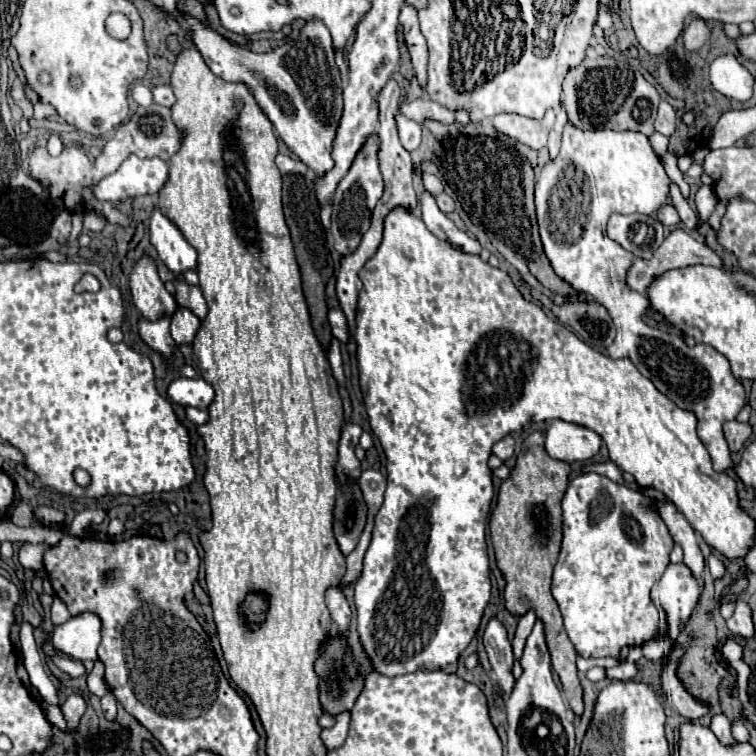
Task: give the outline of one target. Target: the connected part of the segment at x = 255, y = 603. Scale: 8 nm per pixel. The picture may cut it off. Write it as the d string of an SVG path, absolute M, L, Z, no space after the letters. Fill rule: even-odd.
M249 591L243 603L239 605L239 615L243 617L245 627L251 631L263 627L267 619L267 611L269 611L269 597L267 593L261 591Z

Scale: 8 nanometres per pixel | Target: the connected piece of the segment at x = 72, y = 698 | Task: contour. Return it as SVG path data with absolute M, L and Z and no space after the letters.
M71 693L71 695L67 697L67 701L61 705L61 711L63 711L65 719L67 719L67 728L71 731L76 729L79 723L79 717L81 717L83 711L85 711L85 701L83 701L83 697L81 697L79 693Z

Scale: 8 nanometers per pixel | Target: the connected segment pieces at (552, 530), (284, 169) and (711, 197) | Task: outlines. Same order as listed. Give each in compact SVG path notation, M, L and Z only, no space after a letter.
M531 433L517 455L517 463L511 475L501 483L497 507L491 513L491 541L495 547L495 557L501 573L507 579L505 587L505 605L511 613L523 615L527 609L535 609L537 617L545 623L545 639L551 653L551 665L557 671L563 695L569 701L571 709L583 713L583 691L575 667L575 649L565 633L563 617L557 607L557 601L551 595L551 573L557 563L561 547L561 499L569 483L571 467L565 461L557 461L545 451L545 433Z
M279 153L279 155L275 157L275 163L277 163L277 167L279 167L279 171L281 171L283 175L287 175L287 173L307 175L307 173L309 173L309 167L307 167L301 159L297 159L297 157L293 157L293 155Z
M701 185L697 195L695 195L695 203L697 203L697 209L699 209L699 223L707 221L707 217L715 211L715 205L717 205L717 197L715 197L713 187Z

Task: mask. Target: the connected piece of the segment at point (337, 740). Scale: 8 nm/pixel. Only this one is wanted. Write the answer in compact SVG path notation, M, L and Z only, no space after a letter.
M349 713L337 715L335 725L331 729L321 731L321 739L323 739L327 749L337 749L337 747L341 747L345 743L347 731L349 731Z

